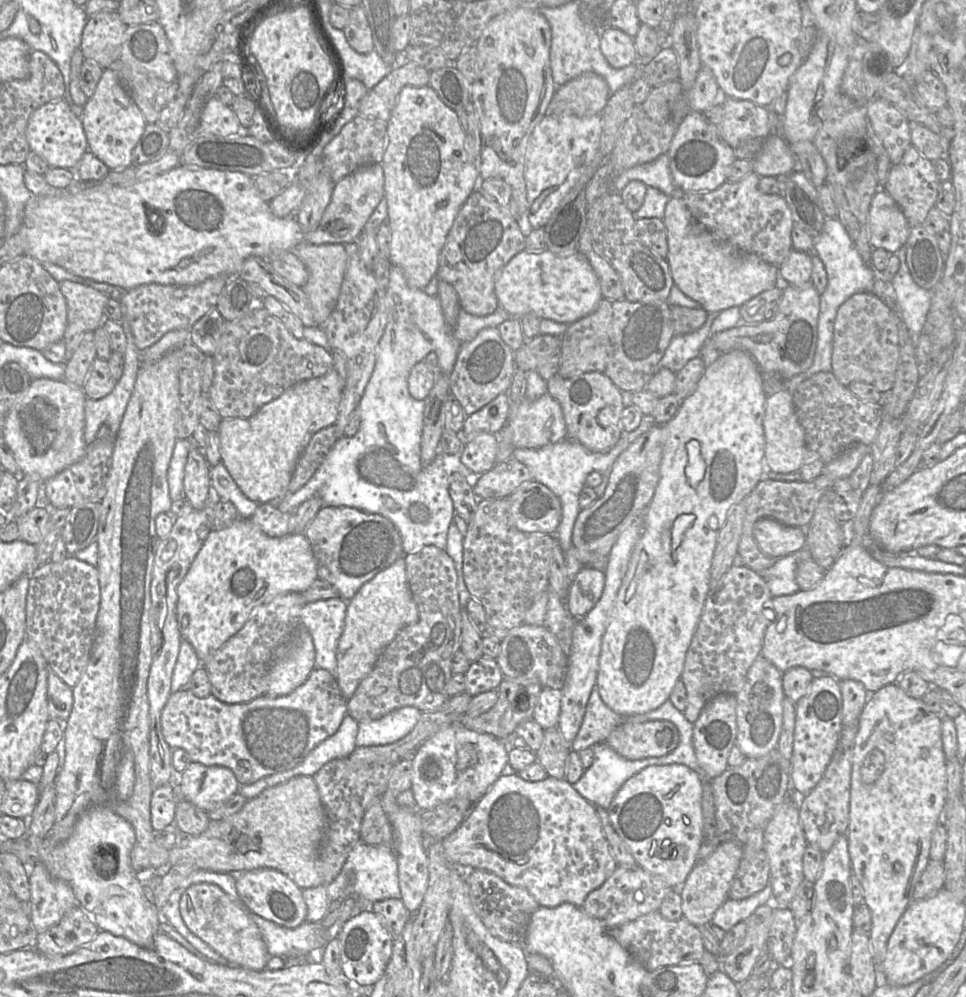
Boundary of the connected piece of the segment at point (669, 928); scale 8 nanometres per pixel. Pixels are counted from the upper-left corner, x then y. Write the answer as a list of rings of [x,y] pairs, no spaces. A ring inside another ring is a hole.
[[[659,910],[625,924],[608,928],[608,933],[649,972],[663,966],[699,962],[705,951],[698,926],[685,918],[668,920]]]

